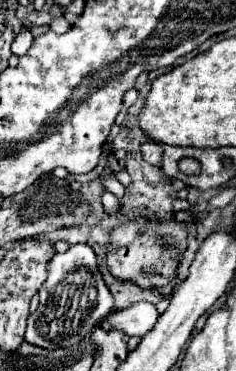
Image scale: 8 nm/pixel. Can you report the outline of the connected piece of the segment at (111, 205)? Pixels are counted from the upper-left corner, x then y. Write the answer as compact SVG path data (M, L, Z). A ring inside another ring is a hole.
M108 190L103 193L102 205L109 214L115 214L119 210L119 202L116 197Z

